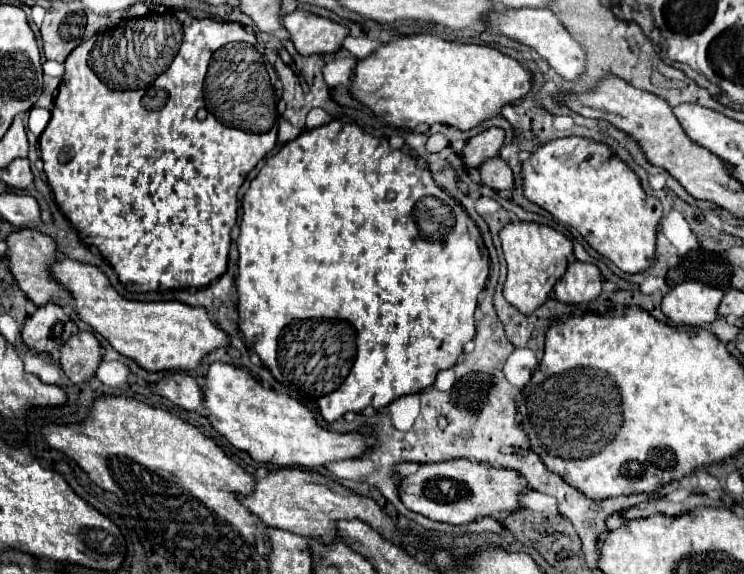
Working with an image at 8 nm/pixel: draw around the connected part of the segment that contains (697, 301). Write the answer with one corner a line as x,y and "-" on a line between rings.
684,282
662,300
662,312
676,324
702,326
718,320
718,304
724,292
700,282

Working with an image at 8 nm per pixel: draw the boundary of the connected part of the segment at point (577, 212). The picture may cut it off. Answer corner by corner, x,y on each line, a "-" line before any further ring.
568,136
542,144
522,164
524,196
566,222
622,272
640,274
654,266
656,234
664,216
662,202
648,196
638,174
602,142

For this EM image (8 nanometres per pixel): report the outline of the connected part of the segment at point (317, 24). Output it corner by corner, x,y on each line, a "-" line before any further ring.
302,10
286,14
284,26
290,32
296,50
304,56
334,54
350,36
350,30
344,24

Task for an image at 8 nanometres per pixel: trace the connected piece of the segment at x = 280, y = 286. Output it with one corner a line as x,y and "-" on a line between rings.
332,118
328,124
314,130
304,130
294,140
286,142
274,156
266,158
262,170
250,182
242,198
242,210
240,236
236,240
240,252
236,276
238,328
242,330
246,344
262,358
262,364
270,368
274,378
302,398
314,400
326,422
334,422
346,412
362,412
368,406
380,410
400,396
432,386
436,374
444,368
452,368
462,354
464,344
474,338
474,310
490,272
488,252
480,230
468,212
434,182
430,170
420,168
414,156
402,150
392,150
388,138
376,138
354,122
344,124
338,118

